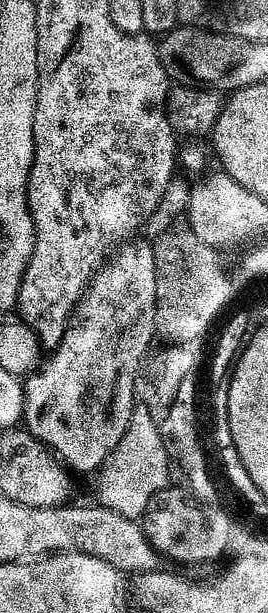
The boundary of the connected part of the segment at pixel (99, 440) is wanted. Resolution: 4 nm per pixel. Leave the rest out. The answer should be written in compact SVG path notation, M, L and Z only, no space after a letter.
M143 238L136 239L134 242L128 242L112 255L111 259L104 264L103 269L91 281L91 287L87 289L87 293L83 295L83 299L79 301L79 307L75 309L75 314L71 318L71 328L65 334L65 338L60 342L58 348L54 349L51 361L44 363L26 381L25 391L27 394L27 407L25 409L25 424L32 436L36 440L40 440L43 444L51 449L52 453L72 473L75 472L91 472L98 473L103 467L103 463L111 457L111 452L117 450L117 446L121 442L121 438L125 438L125 434L129 430L129 426L133 422L133 414L137 407L135 401L135 383L139 380L139 371L143 368L143 359L147 356L147 351L151 348L151 343L155 340L155 326L157 330L157 321L159 320L159 275L157 274L157 262L155 261L155 245L148 242L146 244Z

